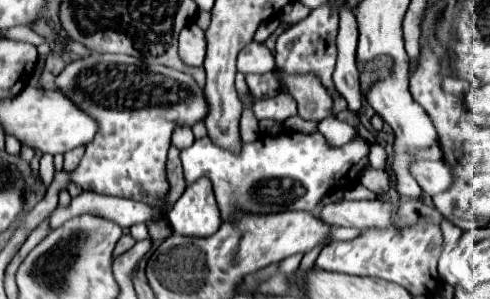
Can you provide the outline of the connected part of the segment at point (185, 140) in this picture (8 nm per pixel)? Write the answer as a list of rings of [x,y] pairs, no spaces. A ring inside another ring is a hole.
[[[177,127],[175,131],[177,131],[177,133],[173,133],[173,141],[171,141],[171,145],[177,147],[179,151],[183,151],[185,147],[189,147],[189,145],[195,141],[195,137],[193,137],[193,133],[191,133],[189,127],[185,127],[185,129]]]

